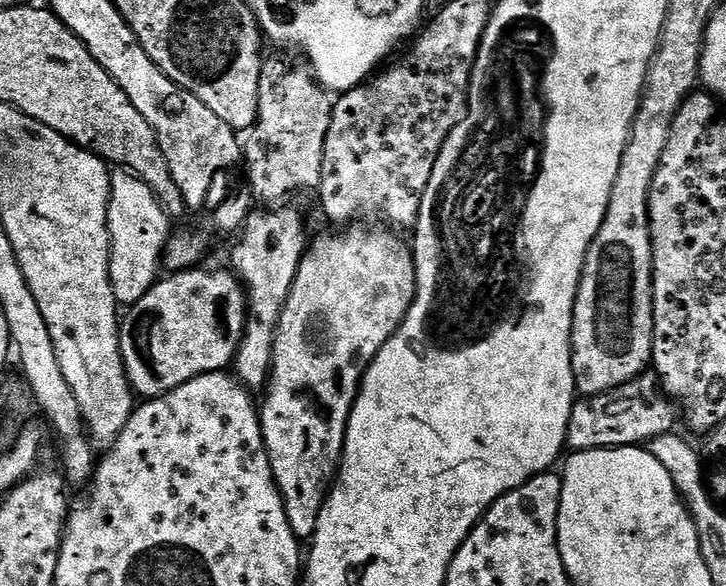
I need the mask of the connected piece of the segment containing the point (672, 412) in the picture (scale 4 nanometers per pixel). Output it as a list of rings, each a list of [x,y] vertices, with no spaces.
[[[640,378],[631,384],[603,392],[600,396],[577,399],[575,406],[572,407],[567,447],[577,452],[585,452],[591,448],[630,448],[647,445],[654,437],[671,433],[676,428],[676,420],[678,424],[677,409],[669,403],[663,391],[648,392],[646,381],[647,379]]]

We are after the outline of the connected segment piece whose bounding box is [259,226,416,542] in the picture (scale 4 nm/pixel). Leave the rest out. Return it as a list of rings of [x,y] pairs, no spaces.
[[[353,227],[344,230],[341,236],[324,236],[316,245],[309,247],[304,253],[304,261],[300,263],[298,274],[294,278],[294,286],[288,295],[288,301],[282,312],[280,326],[276,331],[276,341],[272,351],[272,371],[266,385],[268,401],[264,408],[259,409],[260,429],[264,435],[264,445],[270,458],[272,473],[276,479],[276,485],[280,488],[280,497],[284,500],[286,518],[290,522],[290,530],[294,530],[297,540],[304,542],[316,535],[318,518],[322,514],[322,506],[328,498],[328,493],[337,479],[340,471],[340,458],[344,454],[344,439],[348,429],[348,419],[356,405],[356,398],[360,395],[360,386],[364,382],[364,376],[368,368],[374,362],[374,358],[382,350],[386,341],[400,329],[400,324],[406,318],[410,306],[416,301],[416,264],[412,261],[411,251],[396,236],[388,232],[362,232],[361,227]]]

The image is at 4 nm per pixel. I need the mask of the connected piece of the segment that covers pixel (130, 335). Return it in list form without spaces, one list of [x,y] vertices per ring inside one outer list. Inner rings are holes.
[[[189,270],[157,279],[152,289],[123,313],[120,353],[133,393],[155,398],[211,372],[224,372],[235,361],[248,322],[244,285],[231,271]]]

